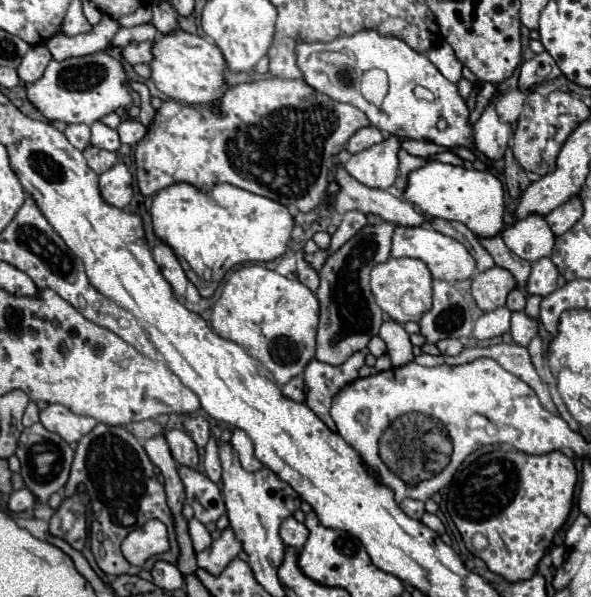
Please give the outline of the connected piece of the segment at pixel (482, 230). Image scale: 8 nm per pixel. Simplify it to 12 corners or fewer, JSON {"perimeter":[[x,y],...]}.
{"perimeter":[[427,162],[401,198],[477,236],[503,226],[503,186],[489,172]]}

